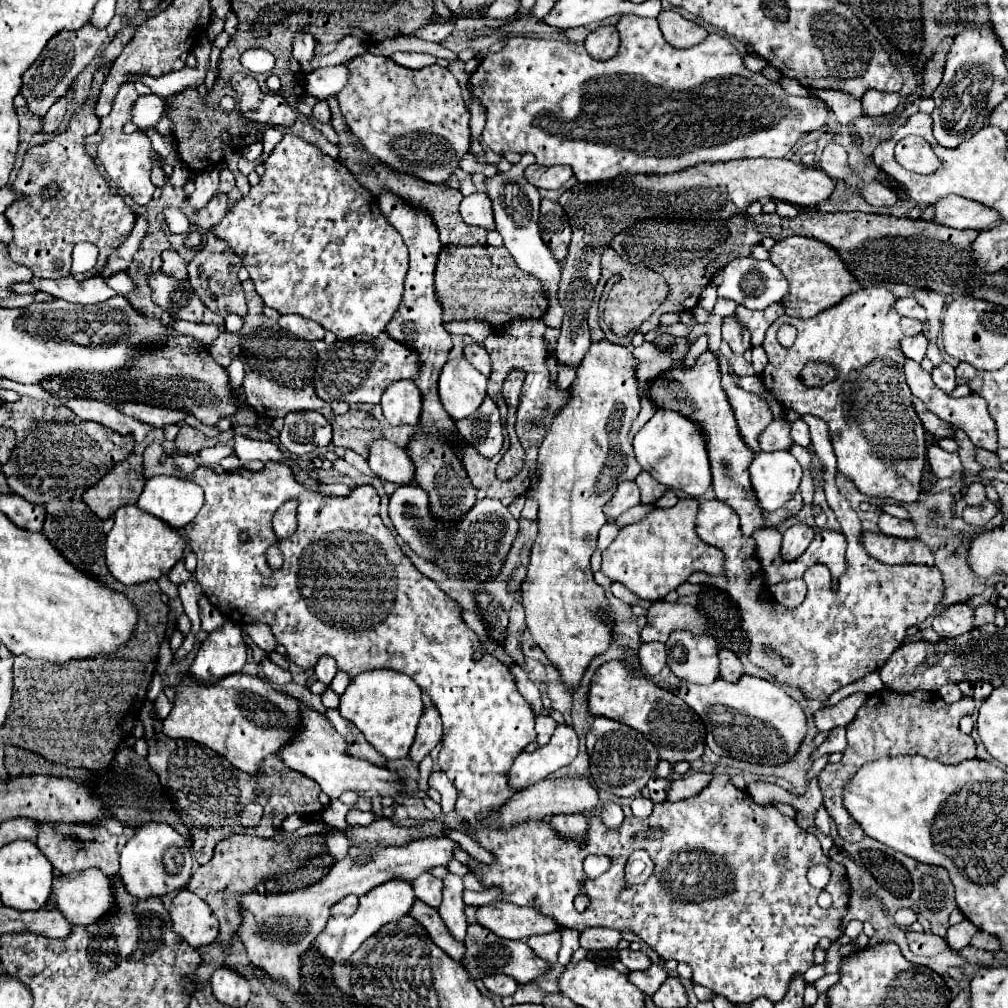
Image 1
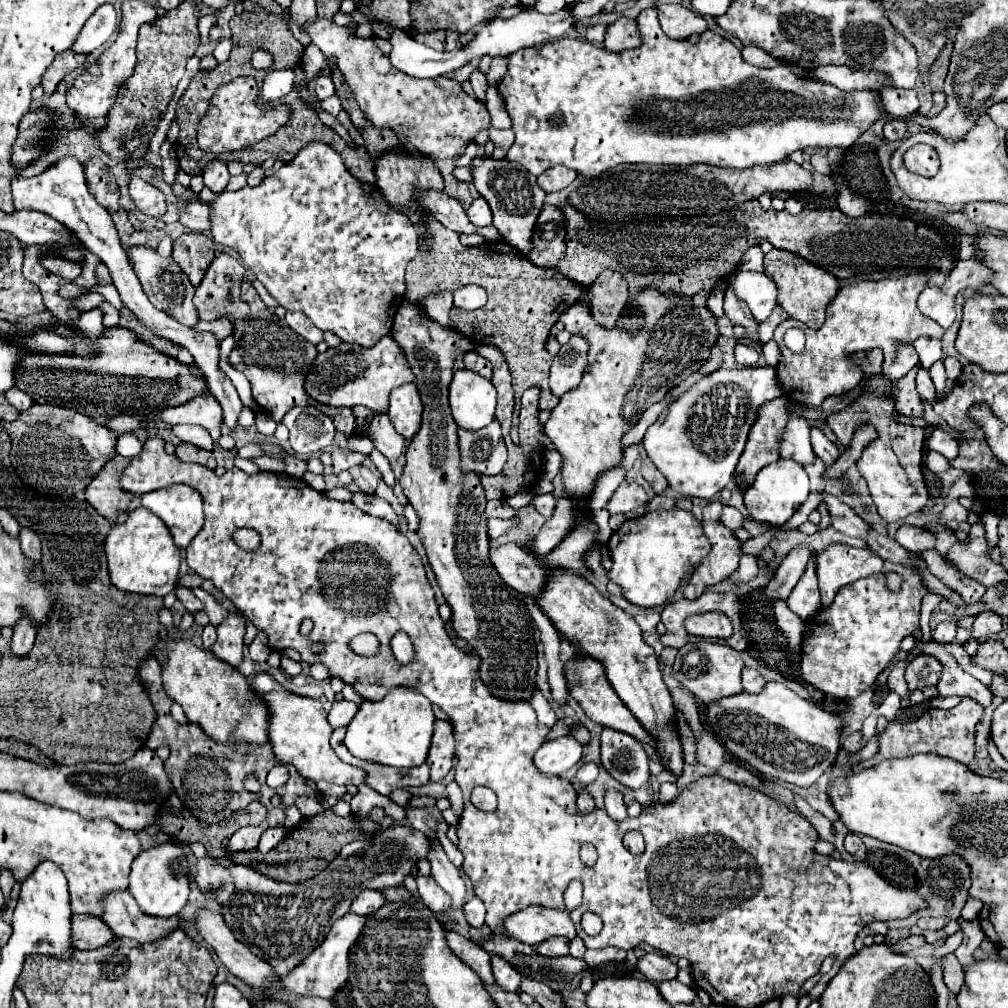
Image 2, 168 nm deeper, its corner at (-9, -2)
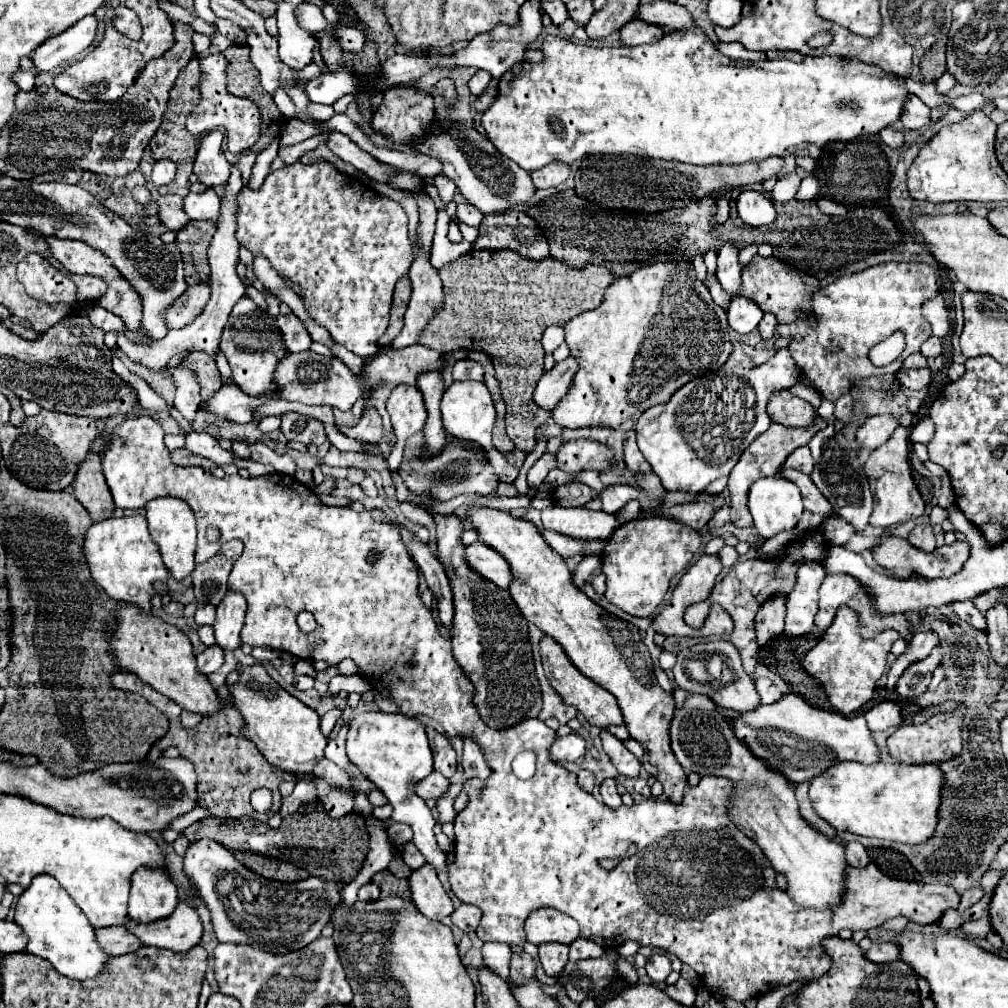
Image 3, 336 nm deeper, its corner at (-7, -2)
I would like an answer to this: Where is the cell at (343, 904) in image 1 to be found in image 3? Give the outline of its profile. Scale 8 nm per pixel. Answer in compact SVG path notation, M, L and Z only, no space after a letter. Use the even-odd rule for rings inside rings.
M367 883L359 889L359 899L361 901L375 901L379 899L379 887L375 883Z

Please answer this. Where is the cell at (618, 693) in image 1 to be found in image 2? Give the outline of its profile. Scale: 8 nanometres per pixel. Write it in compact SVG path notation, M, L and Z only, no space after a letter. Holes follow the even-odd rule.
M579 659L579 661L573 661L573 663L565 663L563 673L565 673L571 697L583 707L585 715L591 721L595 721L595 723L599 723L603 727L609 727L609 729L633 735L641 743L653 745L653 739L647 735L647 731L641 727L641 723L637 723L637 719L633 719L631 711L621 703L621 699L617 697L617 693L613 691L613 687L605 679L605 669L601 669L599 661L595 661L595 659Z

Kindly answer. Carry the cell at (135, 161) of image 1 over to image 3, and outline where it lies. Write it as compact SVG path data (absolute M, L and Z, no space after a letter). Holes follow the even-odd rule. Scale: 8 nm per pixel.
M135 187L131 193L133 193L135 203L139 203L139 205L149 205L149 203L153 203L153 195L151 195L151 191L149 191L147 187Z

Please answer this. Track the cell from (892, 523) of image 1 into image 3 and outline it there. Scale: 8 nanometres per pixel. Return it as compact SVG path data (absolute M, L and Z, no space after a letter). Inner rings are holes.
M917 525L917 527L909 533L907 541L909 541L913 547L923 549L923 551L933 551L933 549L935 549L935 535L933 535L933 531L931 531L931 525Z

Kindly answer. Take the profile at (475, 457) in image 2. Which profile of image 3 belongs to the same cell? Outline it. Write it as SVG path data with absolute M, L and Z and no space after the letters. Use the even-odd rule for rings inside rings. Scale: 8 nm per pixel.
M451 437L451 447L445 447L443 453L431 461L413 459L409 463L403 463L399 473L403 475L405 485L411 493L431 493L437 501L449 501L461 493L493 493L499 485L499 479L487 459L487 453L483 449L471 451L475 443Z

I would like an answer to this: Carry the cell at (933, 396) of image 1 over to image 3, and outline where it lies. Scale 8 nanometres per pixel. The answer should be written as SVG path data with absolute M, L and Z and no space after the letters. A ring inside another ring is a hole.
M925 367L925 371L919 371L919 369L913 369L913 371L905 371L905 373L899 373L899 381L903 387L907 389L913 389L913 391L919 391L919 389L925 389L931 381L931 371Z

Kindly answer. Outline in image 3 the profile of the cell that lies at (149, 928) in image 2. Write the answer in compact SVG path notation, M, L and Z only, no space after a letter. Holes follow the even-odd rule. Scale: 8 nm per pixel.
M179 903L171 917L157 919L155 923L133 923L127 915L123 923L143 945L153 945L161 949L171 949L185 953L195 947L203 935L201 919L195 909L187 903Z

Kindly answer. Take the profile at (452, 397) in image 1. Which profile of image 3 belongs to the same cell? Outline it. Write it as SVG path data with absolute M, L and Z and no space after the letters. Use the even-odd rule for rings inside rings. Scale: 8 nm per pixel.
M455 381L451 387L445 389L441 399L441 413L443 413L443 427L449 435L471 439L485 449L491 447L491 429L495 423L495 407L491 393L487 391L485 383L481 381Z

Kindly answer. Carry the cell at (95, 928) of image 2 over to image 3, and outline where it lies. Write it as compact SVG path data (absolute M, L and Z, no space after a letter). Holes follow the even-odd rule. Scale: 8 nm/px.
M103 927L95 929L97 943L107 955L127 955L141 947L141 941L131 935L125 927Z

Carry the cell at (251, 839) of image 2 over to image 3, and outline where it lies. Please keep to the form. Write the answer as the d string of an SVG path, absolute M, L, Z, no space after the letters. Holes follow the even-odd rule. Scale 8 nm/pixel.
M121 671L121 673L113 675L111 683L117 689L135 691L135 693L143 695L149 703L153 703L159 711L163 711L167 715L169 731L155 745L161 751L173 745L179 749L181 757L185 757L187 761L193 763L195 773L197 773L197 791L199 791L197 807L207 809L213 817L243 817L243 815L247 815L247 817L253 817L253 819L265 823L271 815L269 813L257 813L249 803L249 795L259 787L267 787L273 793L273 803L275 803L273 809L279 811L281 795L273 783L273 771L279 771L279 769L273 767L271 763L267 763L267 759L263 759L263 755L255 747L255 743L251 743L251 739L247 739L243 735L243 717L239 715L239 711L235 711L235 707L227 707L215 715L203 717L203 721L199 725L185 731L181 721L179 721L181 707L175 705L165 695L161 695L159 691L155 691L151 685L139 681L137 675L133 675L129 671ZM247 771L251 773L251 777L243 777Z

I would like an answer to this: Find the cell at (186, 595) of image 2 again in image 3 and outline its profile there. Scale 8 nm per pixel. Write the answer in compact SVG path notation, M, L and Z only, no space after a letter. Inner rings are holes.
M203 605L195 613L195 623L197 625L213 625L215 621L215 607L213 605Z

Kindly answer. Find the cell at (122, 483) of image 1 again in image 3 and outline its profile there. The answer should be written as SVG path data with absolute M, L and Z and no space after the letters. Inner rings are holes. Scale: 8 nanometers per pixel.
M89 453L87 459L79 465L77 477L73 481L73 491L77 501L89 511L93 521L103 521L113 517L115 503L111 499L111 491L107 491L107 483L101 471L101 455Z

